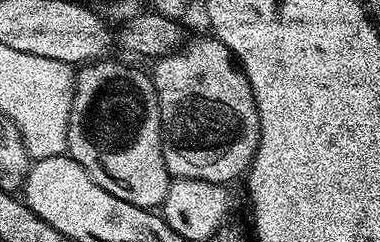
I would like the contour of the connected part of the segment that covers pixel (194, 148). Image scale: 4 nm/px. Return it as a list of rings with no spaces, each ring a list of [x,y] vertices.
[[[188,37],[174,54],[166,54],[163,58],[158,59],[154,63],[155,70],[152,69],[150,71],[151,82],[155,86],[155,95],[159,101],[159,111],[161,112],[163,155],[165,156],[168,175],[172,179],[192,178],[193,180],[205,180],[212,184],[231,184],[234,178],[242,179],[246,175],[252,160],[255,158],[255,153],[259,147],[259,113],[257,112],[257,104],[253,96],[253,88],[249,84],[247,77],[244,76],[242,66],[238,65],[234,56],[231,55],[230,48],[225,44],[221,44],[221,40],[217,37],[206,37]]]

